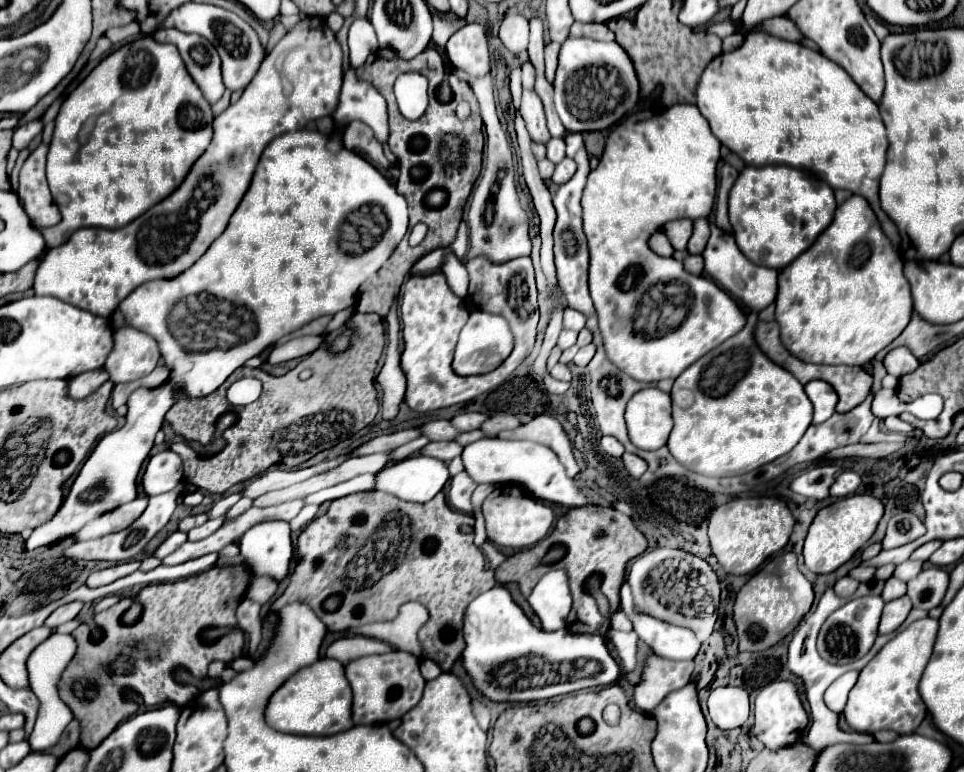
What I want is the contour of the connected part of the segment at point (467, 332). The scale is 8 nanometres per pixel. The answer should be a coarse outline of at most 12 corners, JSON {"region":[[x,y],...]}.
{"region":[[474,309],[452,369],[494,371],[514,347],[508,321]]}

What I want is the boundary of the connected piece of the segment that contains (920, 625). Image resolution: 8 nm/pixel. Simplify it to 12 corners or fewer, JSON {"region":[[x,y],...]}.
{"region":[[938,619],[914,621],[860,671],[854,731],[914,733]]}

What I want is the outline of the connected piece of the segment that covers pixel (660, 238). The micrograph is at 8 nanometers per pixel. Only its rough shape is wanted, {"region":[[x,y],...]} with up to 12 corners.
{"region":[[662,231],[652,233],[648,245],[654,253],[670,257],[670,241]]}

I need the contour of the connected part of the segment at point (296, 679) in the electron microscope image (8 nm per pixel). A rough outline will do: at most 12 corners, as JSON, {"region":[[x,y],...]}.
{"region":[[330,657],[290,675],[266,721],[292,735],[352,723],[352,687]]}

